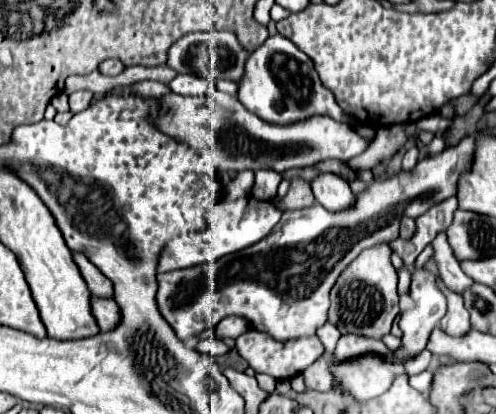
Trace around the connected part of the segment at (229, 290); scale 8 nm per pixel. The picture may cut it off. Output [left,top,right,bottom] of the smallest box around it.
[158,135,474,339]

